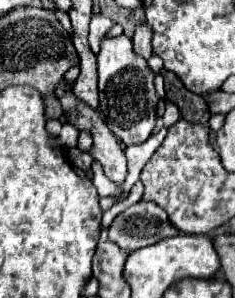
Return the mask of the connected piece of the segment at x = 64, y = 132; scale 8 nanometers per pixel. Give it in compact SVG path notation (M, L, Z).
M65 122L63 128L61 128L61 134L59 134L61 144L63 144L67 150L69 150L69 148L75 148L75 146L77 146L77 138L79 138L79 130L77 130L73 124Z

